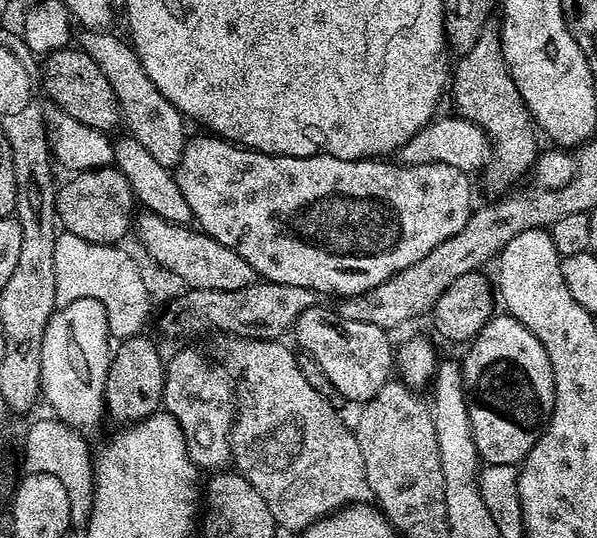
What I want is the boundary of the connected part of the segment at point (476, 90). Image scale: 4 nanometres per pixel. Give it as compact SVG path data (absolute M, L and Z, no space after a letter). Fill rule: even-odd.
M494 24L486 25L484 32L480 32L480 40L476 40L476 44L472 44L472 48L468 48L468 52L461 55L457 61L452 70L452 94L454 90L454 106L458 109L455 110L457 117L474 122L489 136L492 147L492 161L488 166L490 178L496 185L506 186L509 182L516 181L518 177L521 179L533 167L540 157L540 149L538 150L539 135L536 133L534 119L530 117L530 110L524 104L508 72L499 27Z

